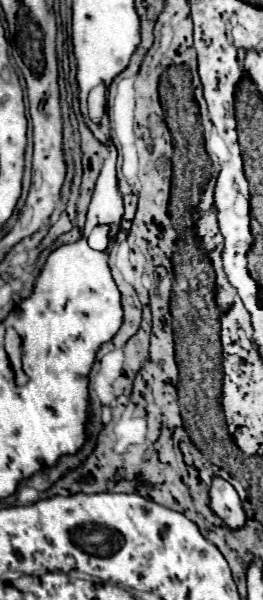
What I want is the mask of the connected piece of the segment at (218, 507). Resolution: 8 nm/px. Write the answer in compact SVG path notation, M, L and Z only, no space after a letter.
M222 478L212 480L210 506L224 520L224 524L230 528L240 528L246 520L236 490Z

